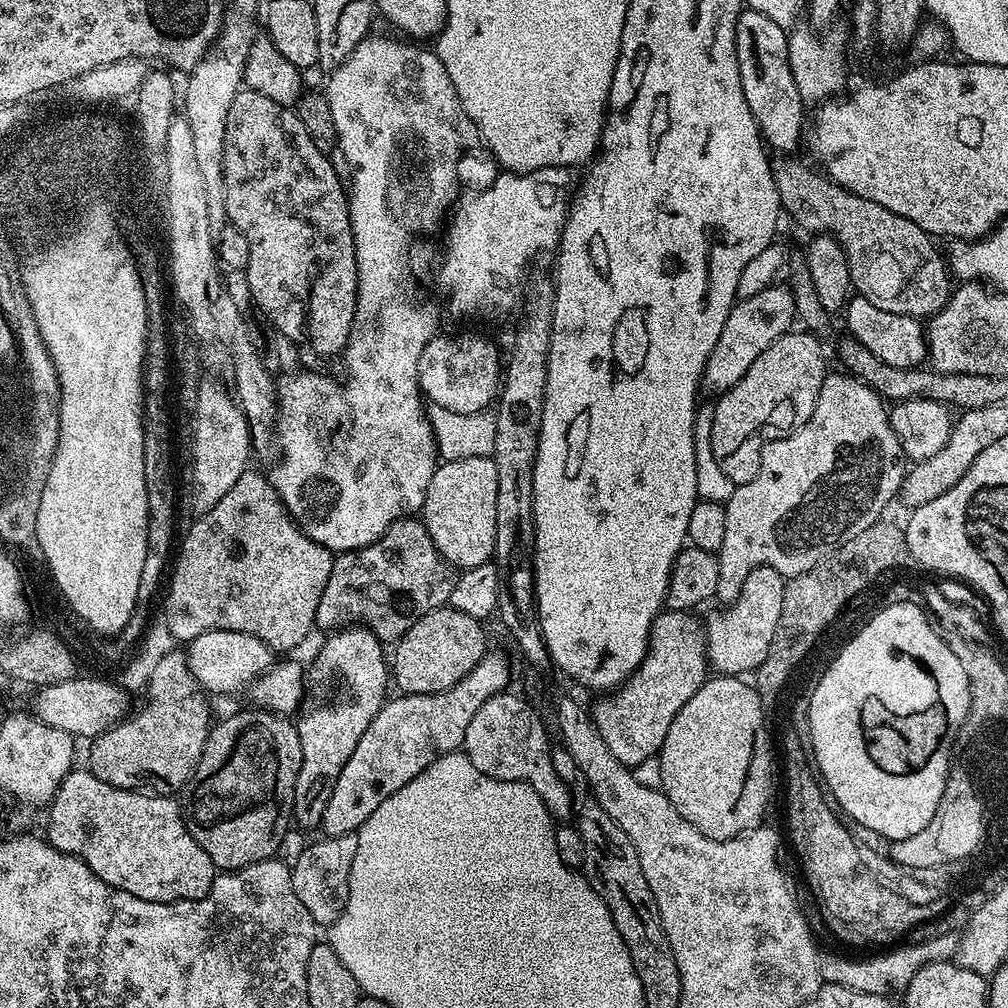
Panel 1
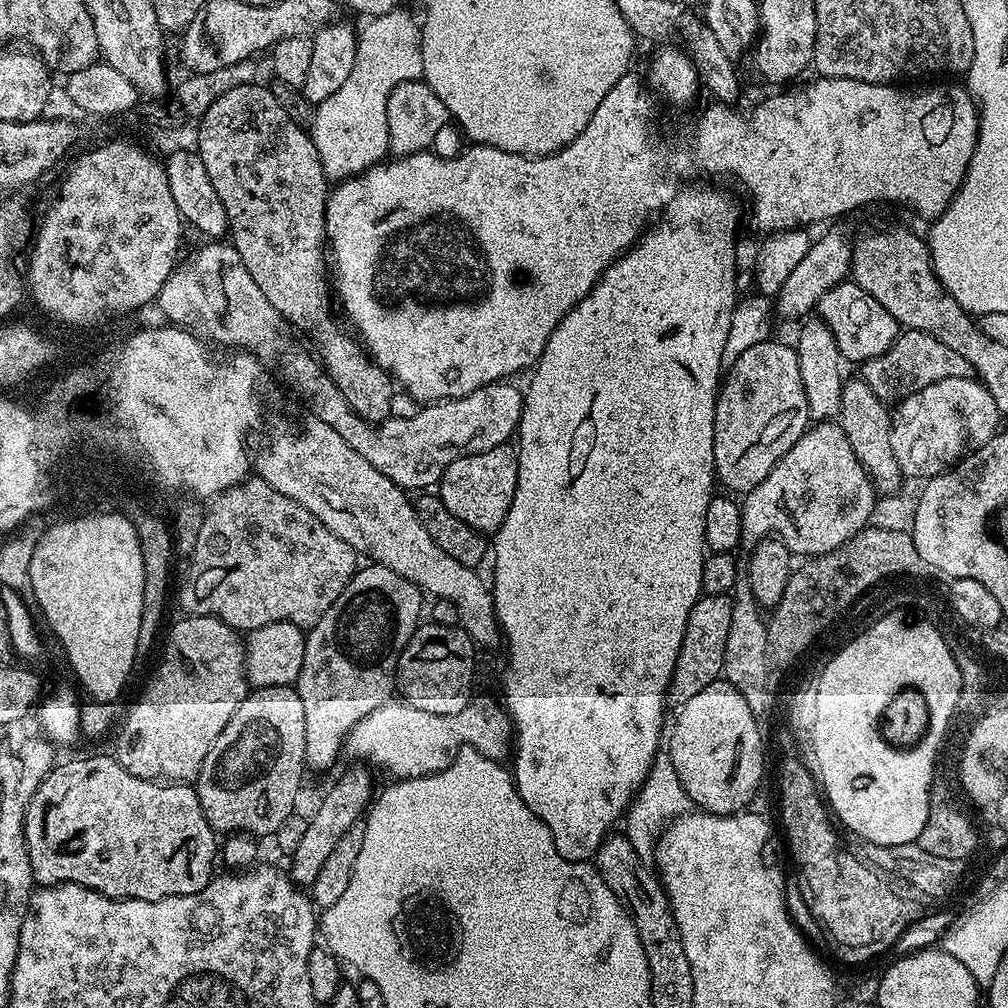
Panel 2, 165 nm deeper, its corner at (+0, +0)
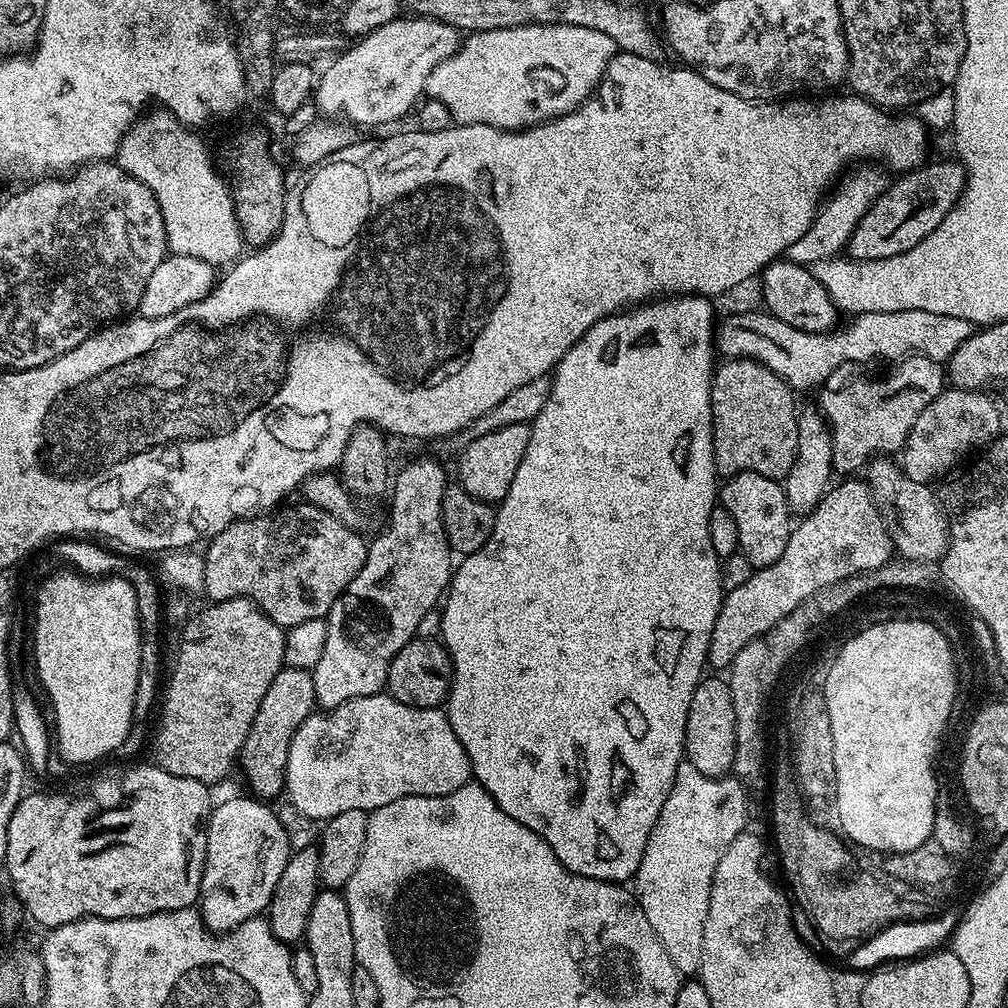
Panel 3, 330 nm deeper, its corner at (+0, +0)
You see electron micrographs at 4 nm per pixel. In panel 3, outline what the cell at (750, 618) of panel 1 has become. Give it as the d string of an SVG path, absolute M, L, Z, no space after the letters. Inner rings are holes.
M739 472L723 481L718 492L718 504L728 511L734 522L738 522L739 555L746 557L753 569L765 568L782 558L782 550L786 550L788 533L794 524L788 521L788 499L780 480L772 480L757 472Z

